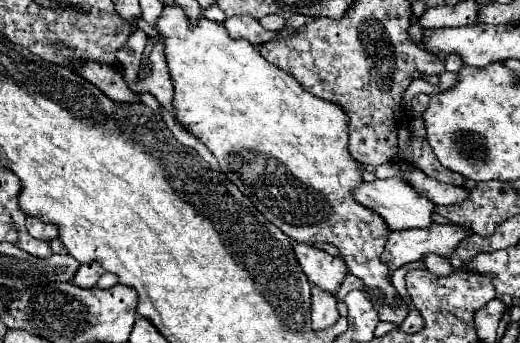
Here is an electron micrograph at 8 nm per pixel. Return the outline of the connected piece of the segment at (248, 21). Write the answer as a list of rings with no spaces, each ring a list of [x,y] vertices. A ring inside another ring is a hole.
[[[232,16],[222,22],[228,26],[230,38],[246,38],[252,44],[264,44],[266,40],[276,40],[278,34],[275,31],[262,28],[262,24],[252,16]]]

